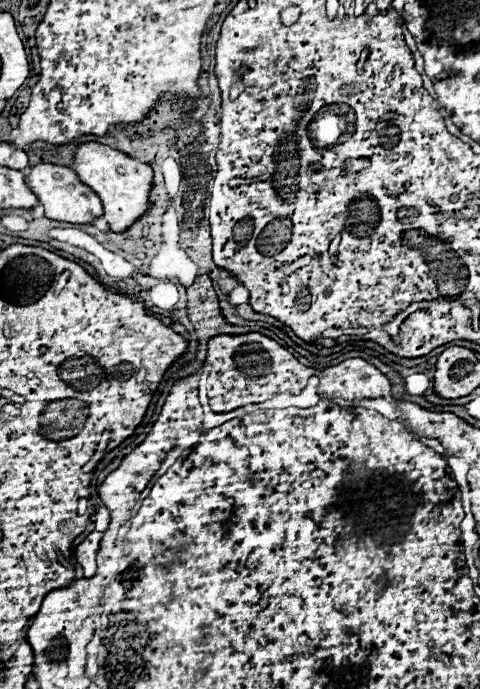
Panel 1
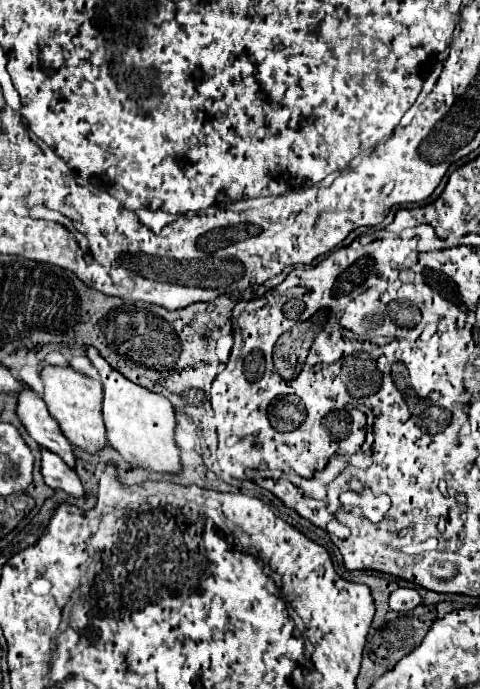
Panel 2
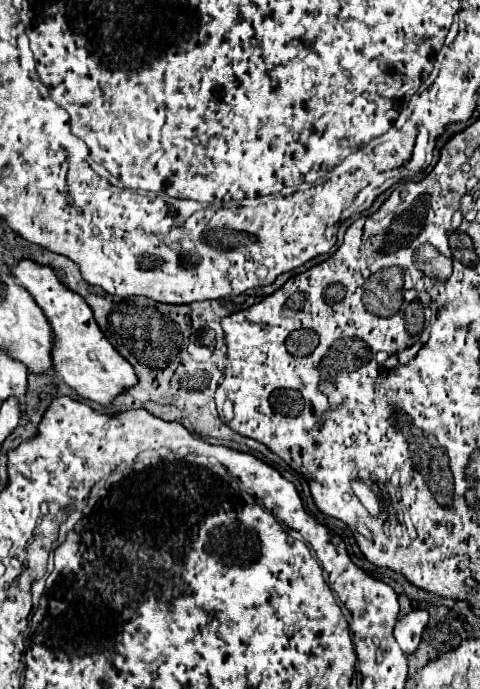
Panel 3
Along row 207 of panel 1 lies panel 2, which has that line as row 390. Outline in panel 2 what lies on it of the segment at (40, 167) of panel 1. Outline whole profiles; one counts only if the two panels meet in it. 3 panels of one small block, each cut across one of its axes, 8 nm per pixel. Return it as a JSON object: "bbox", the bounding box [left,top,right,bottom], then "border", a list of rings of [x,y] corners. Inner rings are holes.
{"bbox":[40,366,106,452],"border":[[[44,366],[40,372],[44,384],[44,402],[50,416],[60,424],[64,436],[86,452],[98,452],[106,442],[102,422],[102,384],[76,372],[72,366]]]}

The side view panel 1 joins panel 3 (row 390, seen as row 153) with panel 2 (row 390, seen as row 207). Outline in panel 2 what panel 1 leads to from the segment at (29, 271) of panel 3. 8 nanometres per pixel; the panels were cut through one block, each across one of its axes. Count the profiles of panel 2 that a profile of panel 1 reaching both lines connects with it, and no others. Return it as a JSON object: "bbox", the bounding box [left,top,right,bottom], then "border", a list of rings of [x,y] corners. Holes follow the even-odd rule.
{"bbox":[86,346,182,474],"border":[[[86,346],[86,356],[94,364],[102,380],[102,388],[104,388],[102,416],[104,416],[104,426],[110,446],[114,446],[124,456],[124,460],[130,462],[132,466],[178,474],[182,466],[180,466],[180,450],[176,448],[174,442],[176,420],[170,400],[130,382],[118,370],[108,366],[108,362],[98,354],[96,348]]]}

